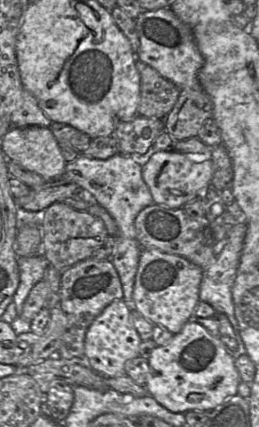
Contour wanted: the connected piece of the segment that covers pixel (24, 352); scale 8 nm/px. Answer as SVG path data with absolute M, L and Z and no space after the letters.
M57 305L50 314L49 323L43 334L32 331L17 335L16 343L19 347L19 358L16 366L19 369L47 360L53 357L60 347L60 340L66 329L66 316Z

